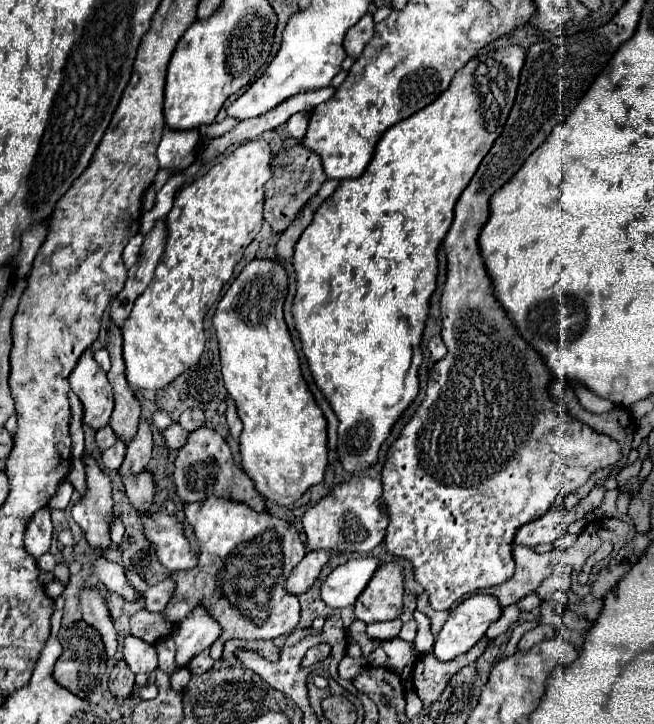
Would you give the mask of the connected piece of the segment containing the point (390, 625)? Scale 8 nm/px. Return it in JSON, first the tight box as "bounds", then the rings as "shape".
{"bounds":[367,620,401,640],"shape":[[[385,620],[385,622],[375,622],[367,626],[367,636],[373,640],[391,640],[399,634],[401,630],[401,620]]]}

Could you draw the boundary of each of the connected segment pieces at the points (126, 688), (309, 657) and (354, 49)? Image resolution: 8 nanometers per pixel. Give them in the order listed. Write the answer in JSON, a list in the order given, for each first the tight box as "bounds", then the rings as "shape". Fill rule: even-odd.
[{"bounds":[109,660,135,700],"shape":[[[121,660],[117,662],[117,666],[113,668],[111,676],[109,676],[109,690],[117,700],[127,698],[133,692],[133,684],[135,684],[135,674],[129,670],[129,666]]]},{"bounds":[303,644,331,666],"shape":[[[317,644],[317,646],[313,646],[313,648],[305,654],[305,658],[303,658],[303,666],[311,666],[311,664],[315,664],[315,662],[325,660],[325,658],[329,656],[329,652],[331,652],[331,646],[329,646],[329,644]]]},{"bounds":[345,14,375,58],"shape":[[[365,14],[365,16],[345,34],[345,50],[347,50],[347,54],[351,54],[351,56],[357,58],[357,56],[363,52],[365,44],[371,40],[373,30],[375,30],[373,16],[371,16],[371,14]]]}]

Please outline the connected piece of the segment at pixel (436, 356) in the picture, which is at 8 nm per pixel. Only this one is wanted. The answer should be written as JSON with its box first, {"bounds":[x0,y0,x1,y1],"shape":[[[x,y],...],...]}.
{"bounds":[427,336,447,360],"shape":[[[433,336],[433,338],[429,340],[427,348],[429,348],[429,352],[431,352],[431,358],[433,358],[433,360],[441,360],[441,358],[445,356],[445,352],[447,352],[447,348],[445,348],[445,344],[443,344],[441,336]]]}

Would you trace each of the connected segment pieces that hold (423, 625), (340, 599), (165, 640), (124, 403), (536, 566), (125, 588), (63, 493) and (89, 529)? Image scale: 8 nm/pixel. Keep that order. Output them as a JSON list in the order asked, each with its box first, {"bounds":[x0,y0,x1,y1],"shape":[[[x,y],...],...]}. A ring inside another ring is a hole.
[{"bounds":[413,610,435,654],"shape":[[[419,610],[413,612],[413,618],[417,622],[417,636],[415,636],[415,648],[423,654],[429,654],[435,642],[435,636],[429,630],[429,618],[425,614],[421,614]]]},{"bounds":[321,558,379,608],"shape":[[[351,558],[339,564],[321,584],[321,600],[331,608],[353,606],[377,566],[379,560],[375,558]]]},{"bounds":[155,636,175,674],"shape":[[[163,636],[155,642],[155,650],[159,656],[159,666],[163,670],[167,670],[169,674],[173,674],[175,670],[175,642],[171,636]]]},{"bounds":[107,326,141,444],"shape":[[[111,326],[109,334],[107,334],[107,350],[111,356],[111,370],[107,372],[107,378],[109,378],[109,382],[113,386],[113,394],[115,394],[115,410],[109,418],[109,426],[113,428],[115,436],[127,444],[129,438],[133,438],[133,434],[137,434],[141,406],[125,380],[121,342],[123,342],[121,330],[117,326]]]},{"bounds":[485,544,565,606],"shape":[[[513,544],[513,556],[517,562],[517,570],[513,578],[503,582],[501,586],[485,588],[485,594],[497,596],[501,606],[515,604],[521,596],[535,592],[535,588],[555,570],[557,564],[565,564],[565,550],[549,550],[545,554],[537,554],[533,548]]]},{"bounds":[91,556,137,600],"shape":[[[97,556],[91,564],[91,570],[95,572],[95,576],[113,592],[117,592],[119,596],[123,596],[125,600],[137,600],[137,590],[127,582],[125,578],[125,570],[117,564],[111,562],[103,556]]]},{"bounds":[49,480,73,508],"shape":[[[63,480],[61,486],[57,488],[55,496],[49,500],[49,508],[67,508],[73,494],[73,486],[69,480]]]},{"bounds":[71,460,113,548],"shape":[[[93,460],[87,462],[85,472],[87,472],[89,492],[85,498],[81,498],[73,506],[71,514],[73,514],[73,520],[85,532],[91,546],[107,548],[111,544],[109,518],[113,516],[109,478],[107,478],[107,474],[103,474],[103,470]]]}]

